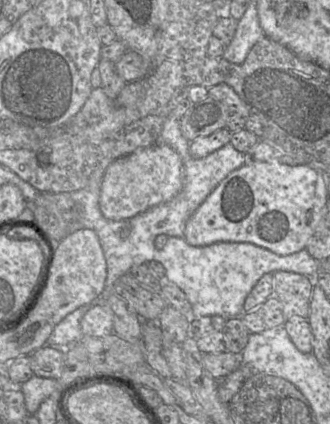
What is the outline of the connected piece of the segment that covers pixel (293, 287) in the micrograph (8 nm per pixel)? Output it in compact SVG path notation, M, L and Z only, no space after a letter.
M285 271L273 273L273 296L280 301L286 320L308 319L313 286L312 277Z

